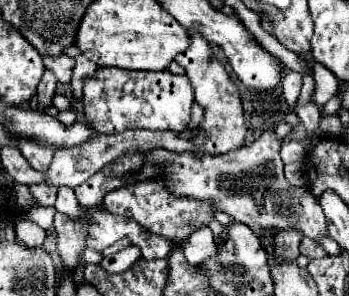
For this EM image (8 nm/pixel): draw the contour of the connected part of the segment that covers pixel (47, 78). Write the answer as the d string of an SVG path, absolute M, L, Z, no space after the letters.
M46 69L44 75L42 75L42 79L40 79L40 83L38 83L38 103L40 103L40 111L46 105L50 105L50 99L52 99L52 95L56 91L56 83L58 81L54 79L54 73L50 69Z

